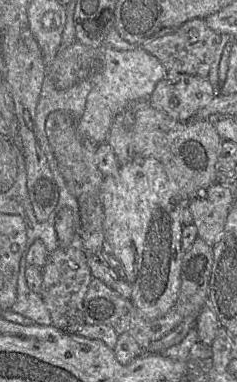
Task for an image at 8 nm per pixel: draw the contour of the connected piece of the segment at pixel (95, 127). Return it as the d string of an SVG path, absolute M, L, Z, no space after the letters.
M104 45L104 67L100 74L94 78L94 84L89 93L85 109L77 122L77 132L84 142L100 144L107 141L109 130L114 117L128 103L149 98L158 82L167 73L161 62L138 46L133 50L118 50Z

